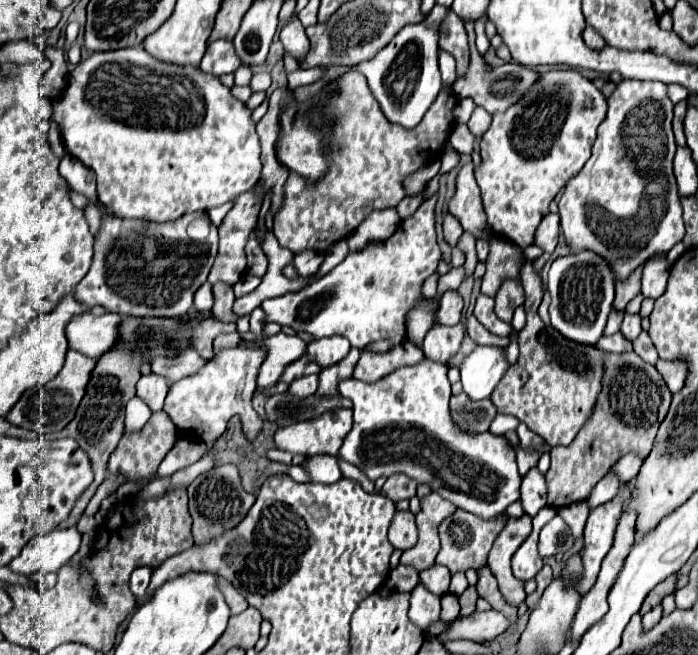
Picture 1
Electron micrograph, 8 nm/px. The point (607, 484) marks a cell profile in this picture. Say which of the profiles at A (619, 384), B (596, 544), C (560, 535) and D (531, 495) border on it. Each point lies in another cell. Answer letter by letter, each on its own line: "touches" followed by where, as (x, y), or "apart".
A: touches (595, 485)
B: touches (609, 499)
C: apart
D: apart

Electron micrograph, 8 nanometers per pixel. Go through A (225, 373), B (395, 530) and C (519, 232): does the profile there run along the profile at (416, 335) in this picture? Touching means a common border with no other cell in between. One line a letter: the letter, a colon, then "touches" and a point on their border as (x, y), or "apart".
A: apart
B: apart
C: apart

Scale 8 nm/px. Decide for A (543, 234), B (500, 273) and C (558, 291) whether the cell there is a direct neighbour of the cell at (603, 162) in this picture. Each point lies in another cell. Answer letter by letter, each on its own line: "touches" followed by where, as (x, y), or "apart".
A: touches (559, 224)
B: apart
C: touches (603, 258)

